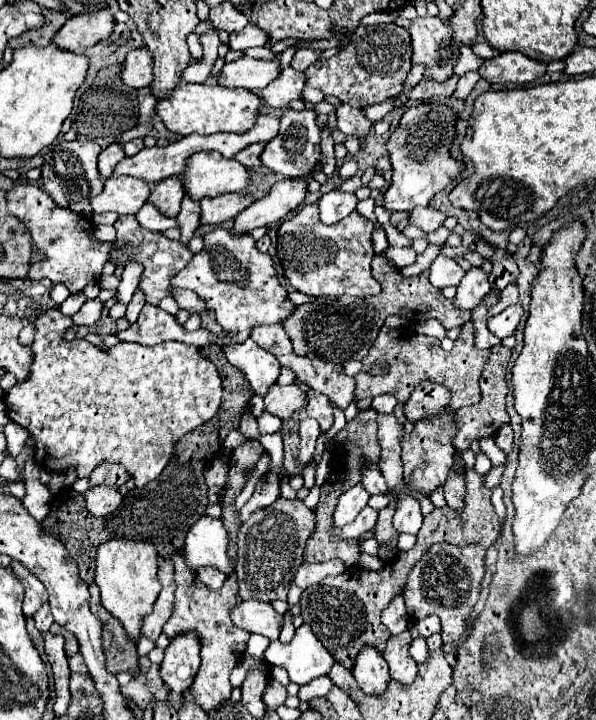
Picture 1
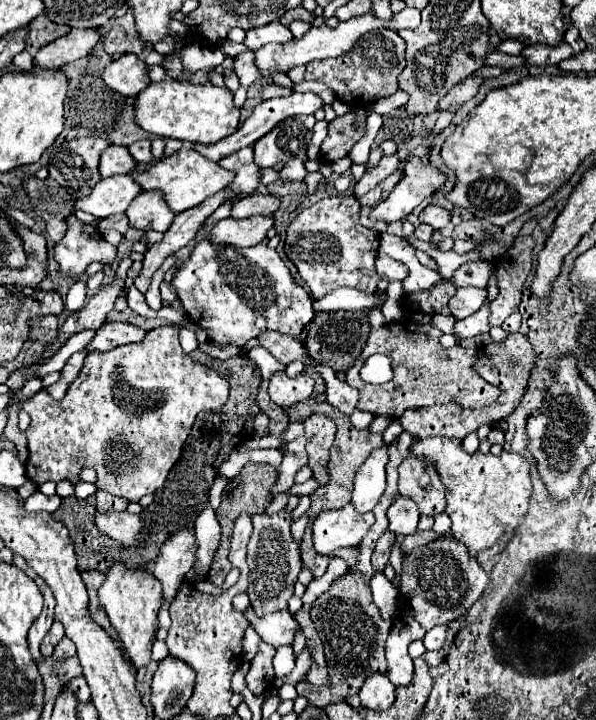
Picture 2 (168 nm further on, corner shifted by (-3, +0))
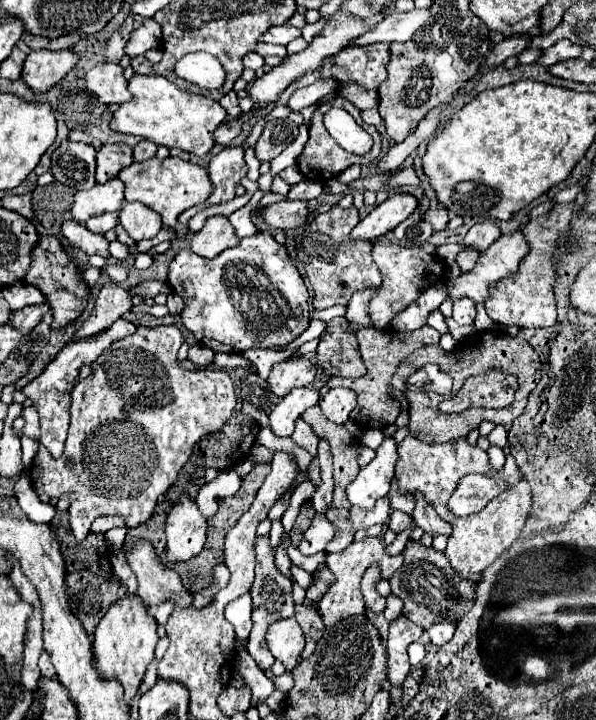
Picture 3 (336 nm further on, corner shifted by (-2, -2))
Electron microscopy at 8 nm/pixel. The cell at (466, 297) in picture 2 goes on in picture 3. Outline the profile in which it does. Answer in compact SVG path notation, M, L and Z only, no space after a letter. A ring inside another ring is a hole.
M462 297L462 299L456 299L454 301L454 313L452 317L456 319L458 325L472 325L474 323L474 317L476 317L476 303Z

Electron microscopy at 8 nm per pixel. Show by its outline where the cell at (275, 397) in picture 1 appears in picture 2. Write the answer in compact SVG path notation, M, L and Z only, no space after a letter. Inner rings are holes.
M277 371L271 377L269 383L269 395L271 401L275 401L281 407L293 407L299 401L305 401L313 393L315 379L307 373L301 373L297 377L287 377L285 371Z

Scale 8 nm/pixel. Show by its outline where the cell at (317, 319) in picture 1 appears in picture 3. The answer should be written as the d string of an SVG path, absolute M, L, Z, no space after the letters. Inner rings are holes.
M336 317L326 325L316 359L330 377L362 377L366 373L358 353L356 333L350 329L346 317Z

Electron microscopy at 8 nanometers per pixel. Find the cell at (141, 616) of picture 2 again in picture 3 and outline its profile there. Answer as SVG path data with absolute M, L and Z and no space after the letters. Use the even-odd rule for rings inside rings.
M124 595L110 605L106 615L100 619L94 631L94 665L106 677L116 677L124 687L124 697L130 703L144 679L148 663L154 659L154 649L158 643L158 623L148 613L148 605L138 595Z

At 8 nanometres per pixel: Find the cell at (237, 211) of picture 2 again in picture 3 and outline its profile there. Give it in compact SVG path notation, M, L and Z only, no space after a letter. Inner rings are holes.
M278 201L260 211L260 217L272 229L294 229L304 223L308 215L306 201Z

